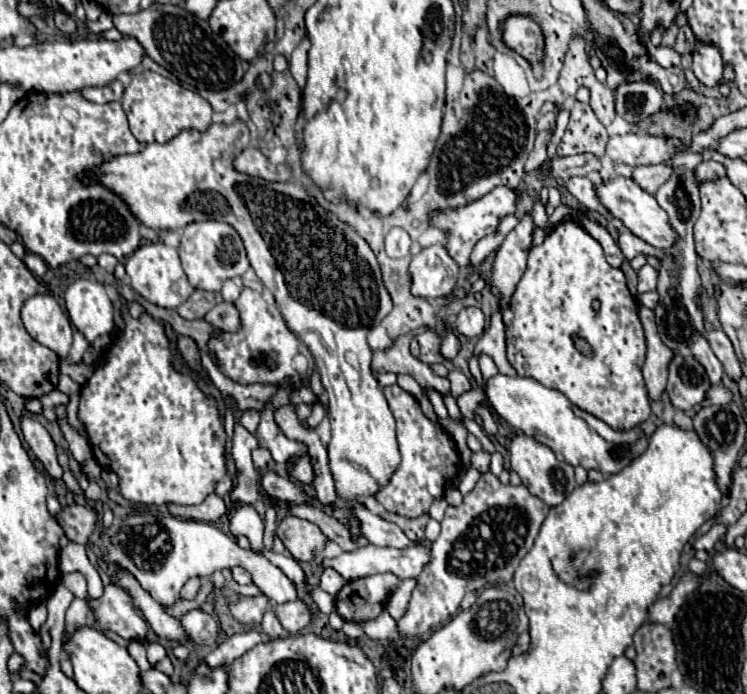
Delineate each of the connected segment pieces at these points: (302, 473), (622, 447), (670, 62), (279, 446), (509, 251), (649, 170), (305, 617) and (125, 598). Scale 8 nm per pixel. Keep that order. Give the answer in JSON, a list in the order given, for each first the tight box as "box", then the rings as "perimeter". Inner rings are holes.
[{"box":[292,456,314,484],"perimeter":[[[304,456],[298,460],[298,464],[294,464],[292,468],[292,474],[294,478],[300,482],[300,484],[312,484],[312,478],[314,478],[314,472],[312,472],[312,466],[310,466],[310,458]]]},{"box":[486,374,648,476],"perimeter":[[[496,374],[486,384],[486,396],[500,418],[522,430],[526,436],[532,436],[538,442],[546,444],[554,454],[562,456],[572,466],[584,466],[588,470],[598,470],[610,476],[622,470],[622,462],[626,466],[630,464],[630,460],[636,460],[638,456],[642,456],[642,452],[646,452],[648,436],[640,430],[640,426],[634,426],[630,430],[614,430],[596,416],[588,416],[582,410],[578,412],[570,404],[570,400],[562,396],[562,392],[546,388],[532,378],[510,378]]]},{"box":[660,46,680,68],"perimeter":[[[660,46],[660,66],[670,68],[670,66],[680,66],[680,54],[672,48]]]},{"box":[256,410,306,462],"perimeter":[[[262,410],[262,420],[256,428],[256,434],[258,438],[258,444],[268,448],[274,456],[276,462],[286,462],[290,458],[300,458],[300,454],[306,452],[306,446],[302,442],[294,442],[294,440],[288,440],[284,436],[284,432],[276,426],[274,418],[272,418],[272,410]]]},{"box":[490,214,534,310],"perimeter":[[[526,214],[496,250],[490,286],[492,294],[500,302],[500,310],[508,306],[510,296],[514,294],[514,288],[526,270],[526,256],[532,246],[532,230],[534,224],[530,220],[530,214]]]},{"box":[632,164,672,194],"perimeter":[[[654,164],[654,166],[638,166],[632,178],[638,182],[640,188],[654,194],[670,176],[672,172],[668,164]]]},{"box":[276,600,312,634],"perimeter":[[[292,600],[290,604],[276,606],[276,614],[290,634],[304,630],[312,622],[312,608],[304,600]]]},{"box":[92,584,148,640],"perimeter":[[[110,584],[104,588],[104,596],[92,600],[94,608],[94,628],[96,630],[112,630],[124,640],[140,640],[146,638],[148,624],[132,604],[132,598],[118,584]]]}]

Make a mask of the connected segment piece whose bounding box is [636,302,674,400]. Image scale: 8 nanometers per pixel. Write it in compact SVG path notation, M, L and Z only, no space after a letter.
M636 302L636 308L638 308L638 316L644 326L646 344L648 344L642 374L646 380L650 400L660 400L660 396L666 388L666 380L668 380L668 364L670 364L674 352L662 344L658 330L656 330L656 322L654 322L654 312L650 308L642 308L640 302Z

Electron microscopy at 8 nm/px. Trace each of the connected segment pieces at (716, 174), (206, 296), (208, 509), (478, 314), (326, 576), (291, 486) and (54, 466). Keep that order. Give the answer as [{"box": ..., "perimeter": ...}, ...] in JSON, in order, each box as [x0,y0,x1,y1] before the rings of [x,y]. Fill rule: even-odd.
[{"box":[694,158,726,186],"perimeter":[[[704,158],[702,164],[698,164],[698,168],[694,170],[694,180],[698,180],[698,186],[706,180],[718,180],[722,176],[726,176],[726,168],[712,158]]]},{"box":[178,290,220,320],"perimeter":[[[194,290],[194,294],[188,298],[178,308],[178,314],[188,320],[202,320],[210,308],[214,308],[220,302],[218,292],[204,292],[204,290]]]},{"box":[168,494,224,522],"perimeter":[[[210,494],[202,504],[198,506],[180,506],[180,504],[170,504],[168,506],[172,516],[180,516],[184,520],[200,520],[200,522],[216,522],[224,512],[224,500],[216,494]]]},{"box":[456,306,484,338],"perimeter":[[[478,306],[462,308],[456,320],[456,330],[466,338],[478,338],[484,332],[484,314]]]},{"box":[320,568,346,596],"perimeter":[[[326,568],[324,574],[322,574],[322,580],[320,580],[320,588],[324,592],[328,592],[330,596],[336,596],[338,590],[346,584],[346,580],[342,576],[338,576],[338,572],[334,572],[332,568]]]},{"box":[262,472,312,504],"perimeter":[[[268,472],[262,476],[262,486],[268,492],[268,496],[290,502],[290,504],[308,504],[312,498],[304,492],[304,488],[290,480],[288,476],[278,476],[274,472]]]},{"box":[20,416,62,478],"perimeter":[[[30,416],[20,418],[20,428],[22,428],[24,440],[28,442],[34,456],[44,464],[46,472],[52,478],[62,478],[62,468],[60,468],[60,464],[56,460],[56,446],[52,442],[50,434],[46,432],[46,428],[40,422],[36,422],[34,418],[30,418]]]}]

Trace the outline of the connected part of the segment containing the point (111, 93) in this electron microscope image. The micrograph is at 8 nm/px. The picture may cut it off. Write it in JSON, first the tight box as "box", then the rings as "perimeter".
{"box":[82,80,124,104],"perimeter":[[[114,80],[112,84],[102,86],[102,88],[84,88],[82,90],[84,98],[90,102],[96,102],[96,104],[108,104],[108,102],[120,100],[122,92],[124,92],[124,86],[120,80]]]}

